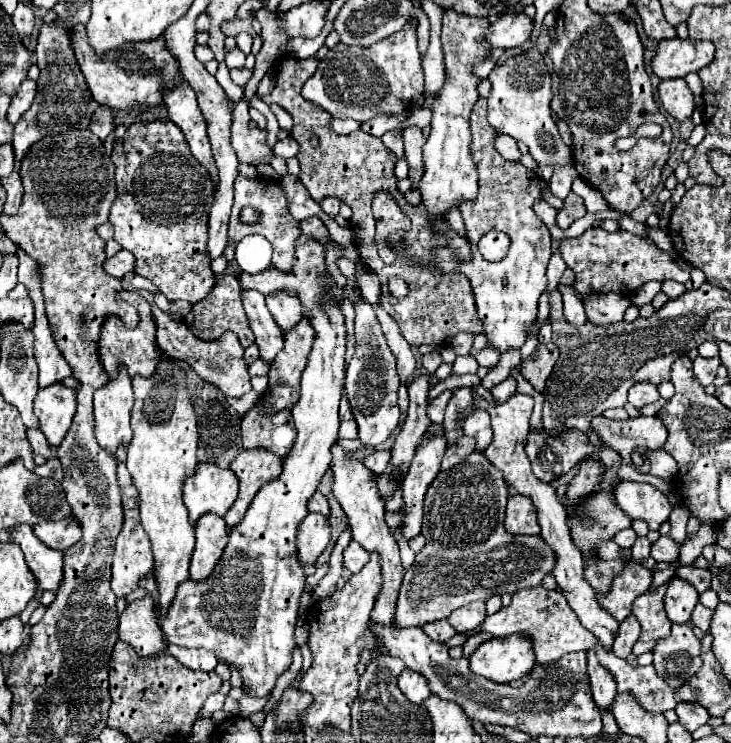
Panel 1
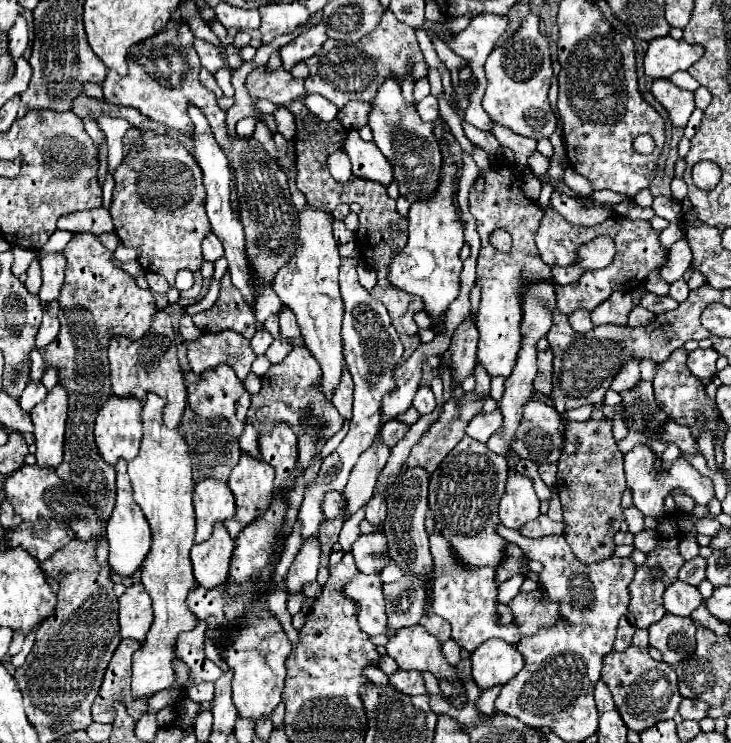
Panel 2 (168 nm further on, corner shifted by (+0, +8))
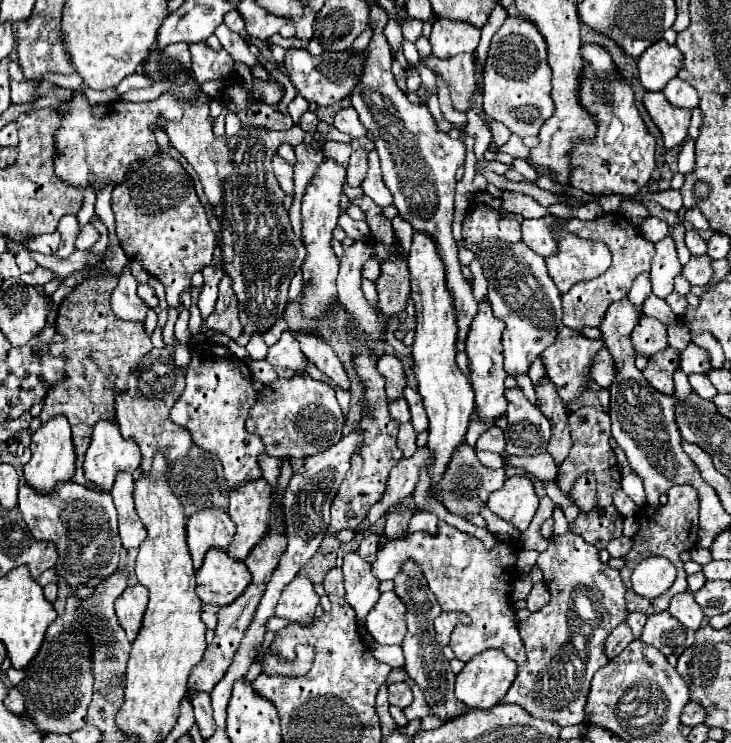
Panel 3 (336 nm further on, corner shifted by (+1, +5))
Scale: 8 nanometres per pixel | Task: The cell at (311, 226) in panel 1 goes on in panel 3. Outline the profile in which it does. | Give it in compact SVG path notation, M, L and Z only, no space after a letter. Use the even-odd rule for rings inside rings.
M172 43L164 49L150 49L148 57L142 63L142 75L150 77L152 83L158 83L162 79L170 81L170 89L168 93L178 101L178 105L184 109L184 115L180 121L160 121L160 127L164 129L164 133L170 137L172 147L176 147L186 161L196 169L206 197L208 201L214 205L214 211L218 215L218 219L224 217L230 221L230 227L222 231L222 259L224 259L224 271L226 275L232 279L232 289L238 297L238 307L240 307L240 321L244 327L244 335L236 339L238 345L246 345L250 339L250 333L264 333L266 329L270 329L270 325L274 325L284 309L286 309L286 295L288 295L288 285L292 281L292 277L296 275L296 271L302 265L302 257L304 257L304 247L302 241L296 237L296 233L292 231L290 219L288 219L288 211L284 209L284 191L278 185L274 171L272 171L272 155L276 153L278 145L282 143L302 143L306 131L300 129L298 125L294 125L290 131L268 131L268 129L260 129L260 131L248 131L248 143L240 143L240 135L234 137L216 137L214 135L214 117L210 117L210 99L208 95L202 91L202 87L194 81L192 75L192 57L188 51L186 43ZM178 73L186 73L188 79L184 85L176 83ZM220 181L226 183L226 205L222 207L220 203Z

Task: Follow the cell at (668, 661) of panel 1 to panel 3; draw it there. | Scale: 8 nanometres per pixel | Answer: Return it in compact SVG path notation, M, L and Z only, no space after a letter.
M662 611L646 621L640 639L656 649L662 649L662 653L670 657L680 655L682 651L694 645L694 631L686 629L668 611Z

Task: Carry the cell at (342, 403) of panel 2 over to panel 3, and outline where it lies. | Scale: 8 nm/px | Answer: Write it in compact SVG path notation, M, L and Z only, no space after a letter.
M296 333L300 339L300 347L302 353L326 375L332 379L332 383L344 391L350 391L350 379L348 373L344 371L340 359L336 357L336 353L332 351L330 345L326 345L322 339L314 337L314 335L306 335L306 333Z

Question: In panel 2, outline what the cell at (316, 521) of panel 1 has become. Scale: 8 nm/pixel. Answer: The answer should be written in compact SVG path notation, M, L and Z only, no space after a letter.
M313 536L301 546L301 550L299 550L299 554L297 554L287 578L285 578L287 592L301 594L305 584L315 582L317 570L319 570L319 540Z

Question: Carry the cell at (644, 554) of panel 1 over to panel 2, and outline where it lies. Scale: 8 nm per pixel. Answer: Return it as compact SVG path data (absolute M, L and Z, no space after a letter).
M635 506L623 508L623 516L625 516L625 522L629 524L629 528L631 528L633 534L637 534L637 532L643 530L643 514Z

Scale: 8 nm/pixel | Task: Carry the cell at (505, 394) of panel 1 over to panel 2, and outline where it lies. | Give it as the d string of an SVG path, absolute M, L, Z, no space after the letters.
M561 192L551 194L551 206L559 214L563 214L571 224L577 224L577 226L597 226L613 214L611 208L605 208L605 206L587 208L579 200L573 200Z

